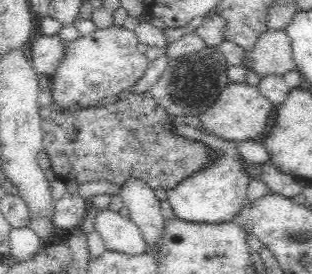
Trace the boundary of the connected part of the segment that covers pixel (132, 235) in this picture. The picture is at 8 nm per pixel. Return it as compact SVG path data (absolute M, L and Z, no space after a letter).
M110 207L96 211L94 228L103 238L107 250L127 255L141 255L145 252L145 240L140 228L133 220L122 217Z

